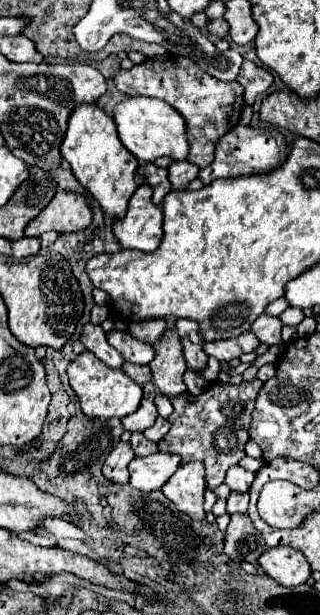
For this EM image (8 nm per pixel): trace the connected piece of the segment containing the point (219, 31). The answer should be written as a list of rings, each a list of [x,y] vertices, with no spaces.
[[[213,18],[207,22],[207,32],[217,38],[225,38],[229,34],[229,24],[225,24],[223,18]]]

